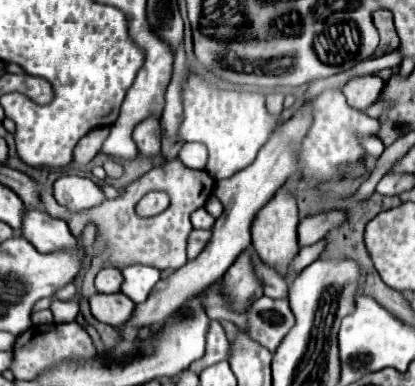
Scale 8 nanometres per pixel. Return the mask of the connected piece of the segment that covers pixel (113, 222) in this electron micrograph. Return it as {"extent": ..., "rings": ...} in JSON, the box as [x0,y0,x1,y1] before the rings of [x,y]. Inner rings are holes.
{"extent":[94,158,212,270],"rings":[[[178,158],[166,160],[162,166],[152,168],[146,172],[142,178],[130,182],[124,192],[114,198],[106,200],[106,212],[96,212],[94,216],[96,226],[108,244],[108,254],[106,260],[116,264],[118,268],[130,266],[130,264],[148,264],[158,270],[178,270],[180,266],[186,264],[186,240],[192,232],[190,224],[190,214],[204,206],[208,196],[212,194],[212,178],[206,170],[190,170],[186,168]],[[152,190],[166,190],[170,194],[170,206],[166,212],[150,218],[140,218],[136,214],[136,204],[138,200],[152,192]]]}

